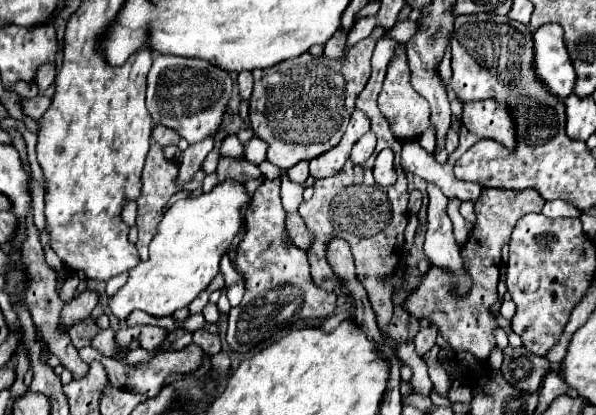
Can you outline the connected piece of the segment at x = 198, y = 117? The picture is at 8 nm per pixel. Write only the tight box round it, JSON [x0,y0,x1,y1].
[147,54,233,144]

